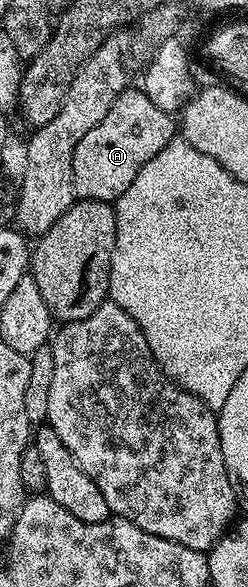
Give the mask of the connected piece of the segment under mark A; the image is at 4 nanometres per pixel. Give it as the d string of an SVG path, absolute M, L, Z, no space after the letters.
M128 87L109 107L105 119L89 131L85 139L77 143L73 151L73 187L76 198L84 201L119 200L129 183L137 179L137 171L149 163L170 141L176 140L177 121L172 114L165 112L149 99L149 95L139 87Z

